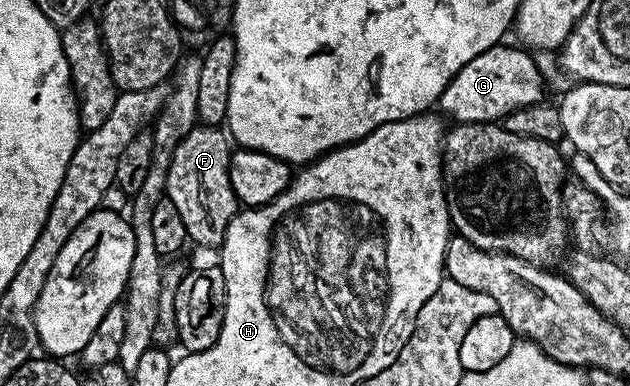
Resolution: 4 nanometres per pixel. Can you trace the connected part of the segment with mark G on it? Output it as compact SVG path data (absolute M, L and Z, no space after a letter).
M507 43L494 44L485 54L477 54L473 62L465 62L465 66L457 70L437 105L444 117L452 116L452 121L460 124L490 124L502 121L521 106L533 106L544 99L543 76L531 57L534 55L526 47Z

